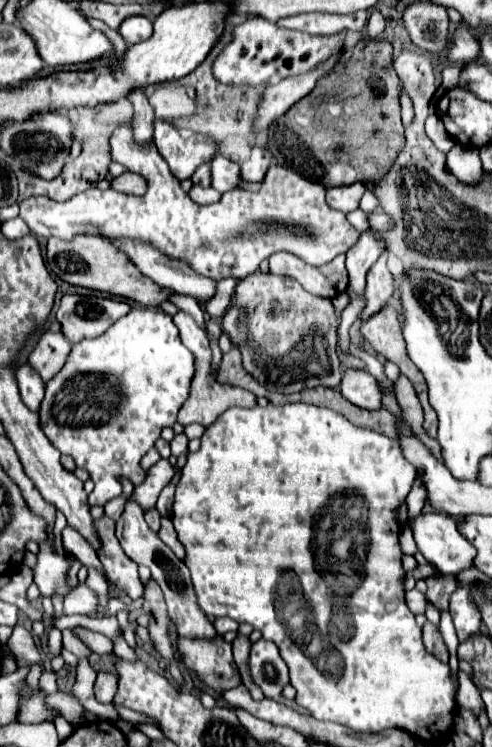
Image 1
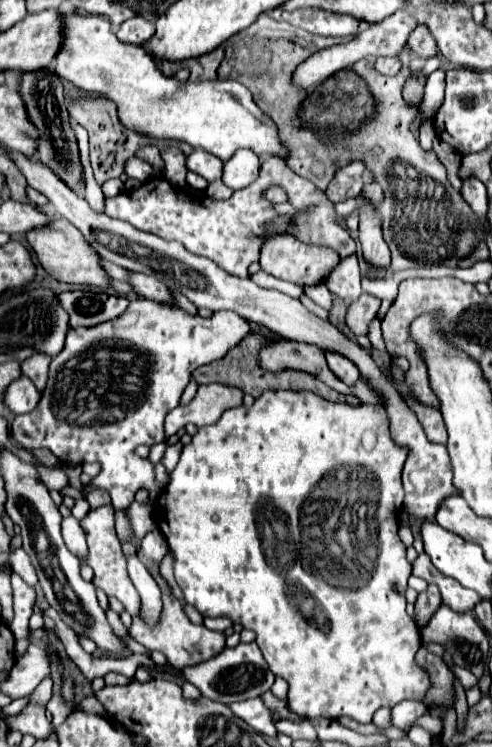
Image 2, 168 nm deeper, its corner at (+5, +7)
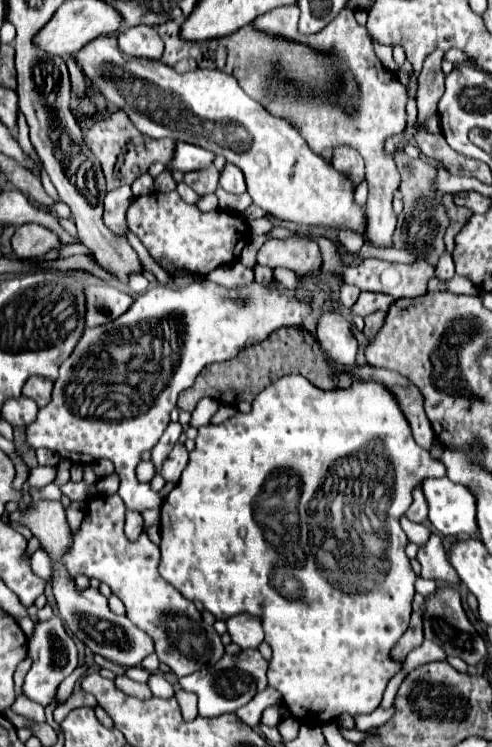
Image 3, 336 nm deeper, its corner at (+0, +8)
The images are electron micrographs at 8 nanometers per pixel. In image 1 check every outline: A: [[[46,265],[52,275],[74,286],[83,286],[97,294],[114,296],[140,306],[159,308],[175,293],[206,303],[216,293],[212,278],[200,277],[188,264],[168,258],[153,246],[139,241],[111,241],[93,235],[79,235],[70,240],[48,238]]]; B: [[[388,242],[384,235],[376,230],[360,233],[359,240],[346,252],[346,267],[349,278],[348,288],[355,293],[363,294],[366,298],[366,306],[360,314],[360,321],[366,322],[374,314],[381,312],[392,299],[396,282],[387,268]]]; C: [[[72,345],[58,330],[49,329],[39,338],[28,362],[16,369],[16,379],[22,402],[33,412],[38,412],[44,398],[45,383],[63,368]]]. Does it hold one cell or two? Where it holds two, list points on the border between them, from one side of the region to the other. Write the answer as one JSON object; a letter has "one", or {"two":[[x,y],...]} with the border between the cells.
{"A":{"two":[[113,241],[143,273],[159,285],[169,287],[176,292]]},"B":{"two":[[386,252],[366,272],[364,292]]},"C":{"two":[[28,360],[28,363],[44,383]]}}

